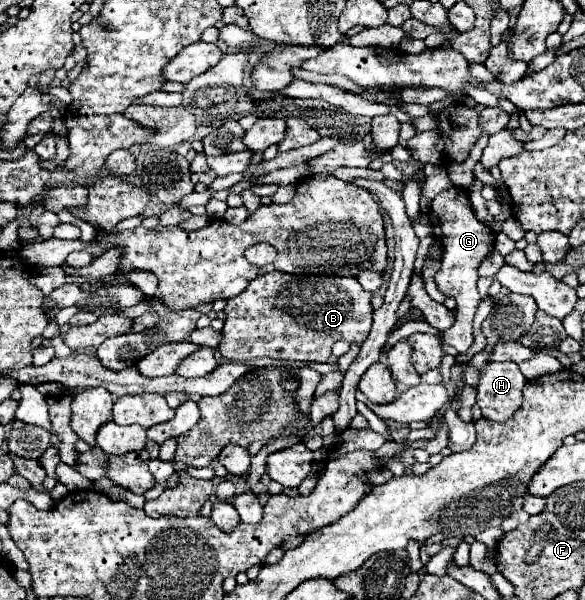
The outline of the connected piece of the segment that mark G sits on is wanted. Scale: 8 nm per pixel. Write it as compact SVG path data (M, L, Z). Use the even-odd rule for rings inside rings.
M454 184L432 200L430 216L432 216L430 218L432 220L432 234L444 248L442 266L438 270L436 284L438 284L440 292L456 298L456 320L454 320L452 328L446 330L444 344L456 348L458 354L466 354L474 342L472 318L474 318L476 308L482 300L482 296L478 294L478 288L476 288L476 282L478 282L476 268L494 250L494 232L486 224L482 224L480 220L474 218L466 190L456 188Z

